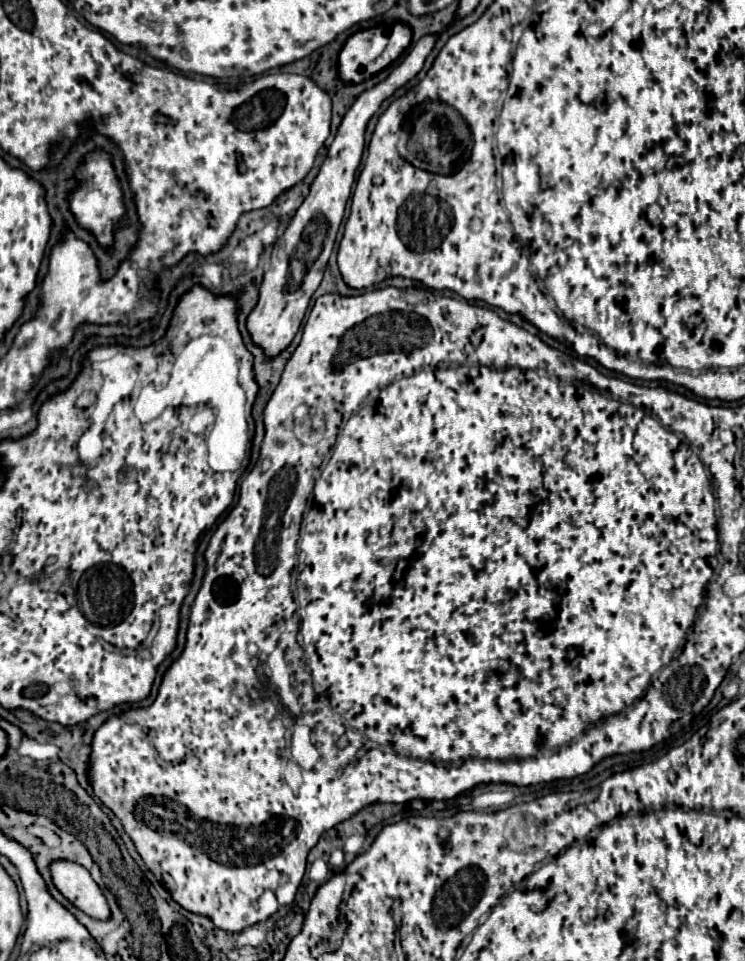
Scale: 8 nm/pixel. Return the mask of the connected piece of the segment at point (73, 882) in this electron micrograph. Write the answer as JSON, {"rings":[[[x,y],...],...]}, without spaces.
{"rings":[[[54,861],[50,865],[50,871],[60,893],[70,899],[80,911],[84,911],[92,919],[110,919],[110,905],[88,869],[72,861]]]}

